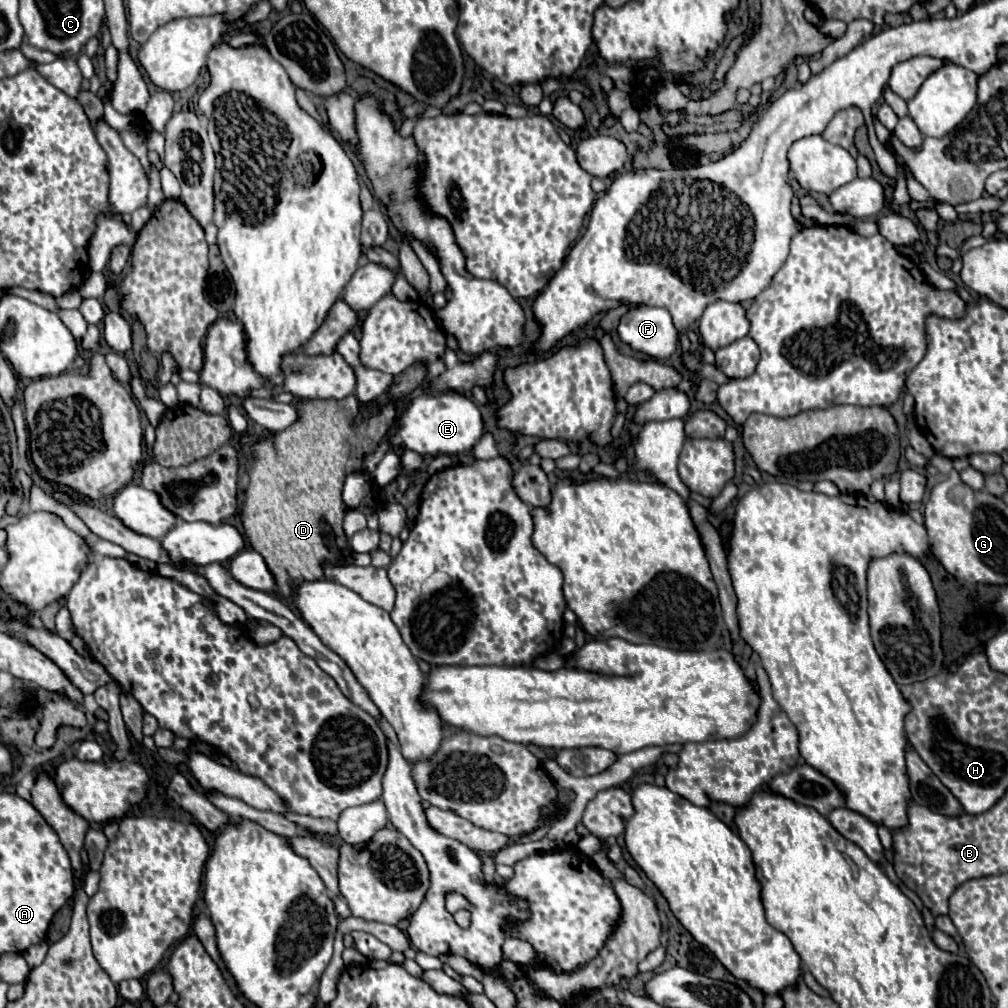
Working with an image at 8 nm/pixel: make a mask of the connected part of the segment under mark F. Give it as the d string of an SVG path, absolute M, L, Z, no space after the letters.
M637 306L621 318L617 332L633 350L653 358L669 358L677 350L677 330L667 308Z

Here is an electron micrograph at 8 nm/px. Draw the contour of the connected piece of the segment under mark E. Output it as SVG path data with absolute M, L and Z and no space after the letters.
M447 392L435 396L423 394L413 398L407 410L401 414L391 444L395 450L399 444L405 444L407 448L419 452L421 456L439 456L439 454L455 456L469 452L479 442L481 434L483 434L483 420L473 400L465 398L459 392Z

